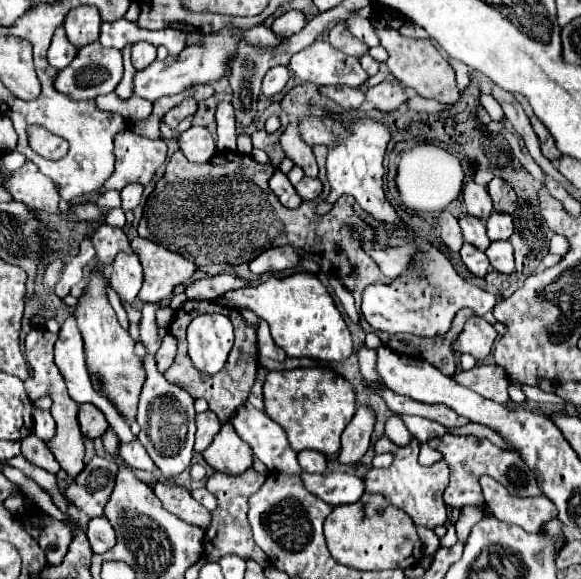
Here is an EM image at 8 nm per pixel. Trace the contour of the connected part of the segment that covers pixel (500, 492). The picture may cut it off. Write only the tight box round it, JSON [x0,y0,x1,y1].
[480,476,556,532]

